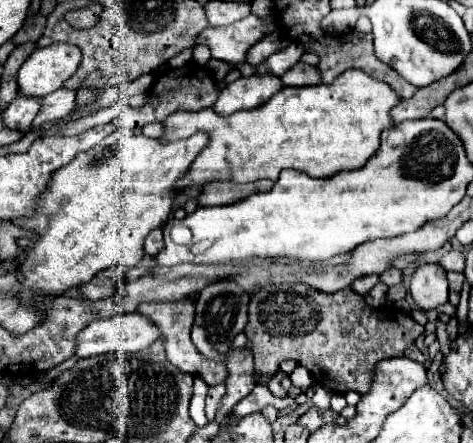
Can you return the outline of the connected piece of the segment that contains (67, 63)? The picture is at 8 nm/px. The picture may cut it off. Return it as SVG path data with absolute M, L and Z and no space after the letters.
M72 44L36 48L18 70L18 94L44 98L46 94L62 88L62 84L76 72L78 60L80 52Z

